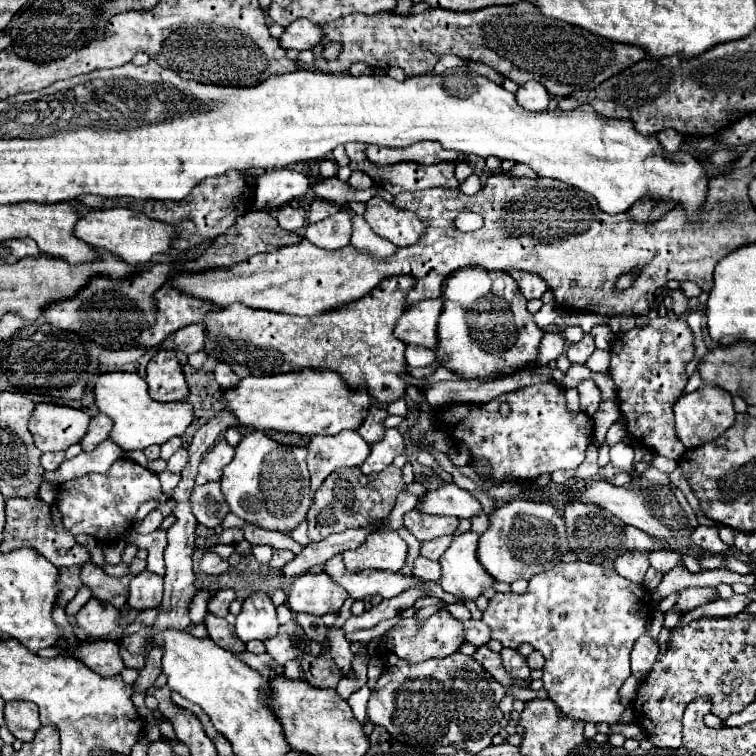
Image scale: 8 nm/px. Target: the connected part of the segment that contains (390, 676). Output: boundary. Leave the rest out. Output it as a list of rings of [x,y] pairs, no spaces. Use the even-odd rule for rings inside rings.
[[[460,652],[418,664],[398,660],[396,666],[384,668],[382,676],[378,678],[368,700],[368,720],[376,726],[384,726],[392,738],[410,746],[456,746],[456,750],[478,754],[492,744],[492,738],[500,730],[502,712],[498,702],[506,696],[506,692],[512,692],[512,688],[496,682],[476,660]]]

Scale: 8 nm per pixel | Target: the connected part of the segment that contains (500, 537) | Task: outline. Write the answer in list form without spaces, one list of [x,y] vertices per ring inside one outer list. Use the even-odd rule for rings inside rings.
[[[516,498],[490,514],[490,528],[478,542],[478,560],[496,580],[512,584],[516,580],[530,580],[536,572],[556,566],[568,550],[564,520],[556,514],[554,506],[550,502]]]

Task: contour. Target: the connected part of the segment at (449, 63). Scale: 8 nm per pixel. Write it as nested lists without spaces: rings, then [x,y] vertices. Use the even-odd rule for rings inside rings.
[[[442,56],[442,58],[438,60],[434,72],[436,72],[436,74],[442,74],[442,72],[446,72],[448,68],[454,68],[454,64],[464,64],[464,60],[458,58],[458,56]]]

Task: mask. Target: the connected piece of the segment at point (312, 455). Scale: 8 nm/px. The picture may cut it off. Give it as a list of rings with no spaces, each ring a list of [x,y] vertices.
[[[344,430],[336,436],[312,436],[310,444],[308,444],[308,470],[310,470],[310,478],[312,478],[312,492],[320,488],[320,484],[324,482],[326,476],[330,476],[334,470],[342,468],[342,466],[360,466],[366,456],[370,454],[370,444],[366,444],[358,432],[354,430]]]

